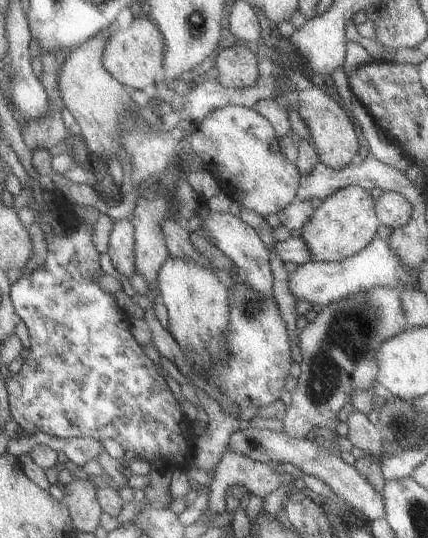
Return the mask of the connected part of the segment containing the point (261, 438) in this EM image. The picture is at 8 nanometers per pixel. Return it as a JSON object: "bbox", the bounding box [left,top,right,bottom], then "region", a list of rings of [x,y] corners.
{"bbox":[227,427,385,521],"region":[[[248,427],[246,429],[237,429],[231,434],[227,451],[239,453],[264,463],[269,461],[291,462],[299,471],[323,480],[342,501],[350,504],[359,519],[372,521],[373,519],[383,519],[385,516],[381,492],[375,491],[366,477],[359,474],[353,465],[345,463],[340,456],[320,447],[309,438],[294,439],[285,431],[277,432],[269,429]]]}

